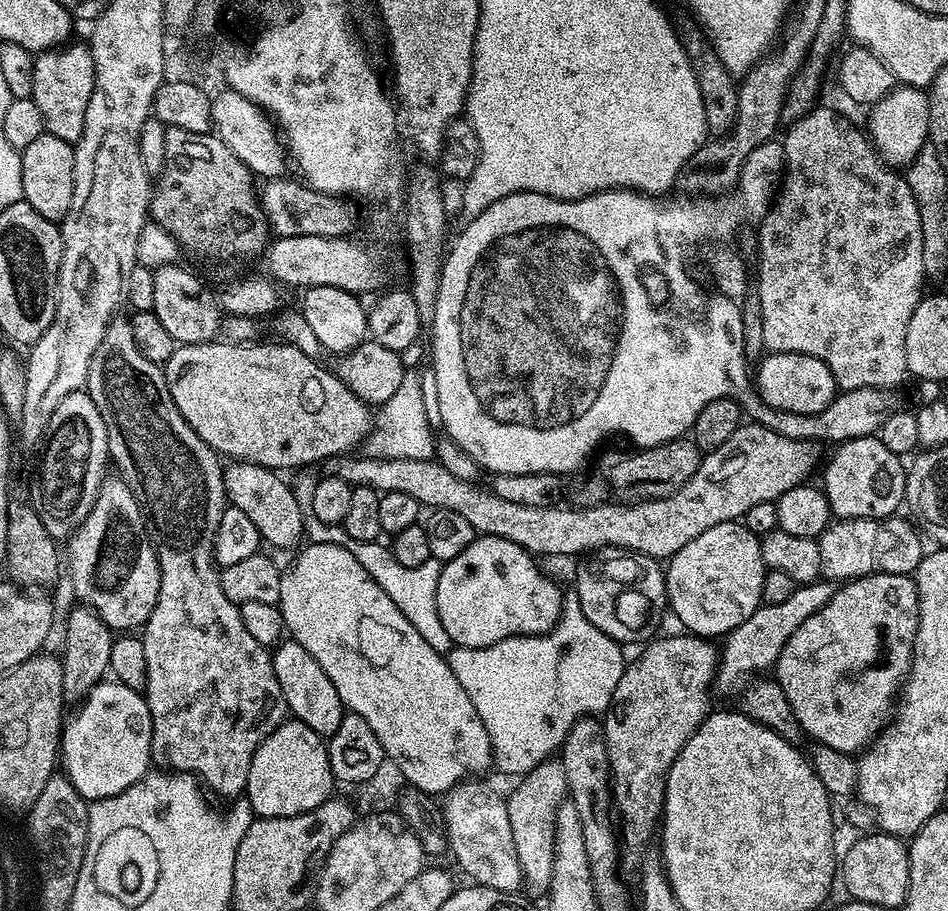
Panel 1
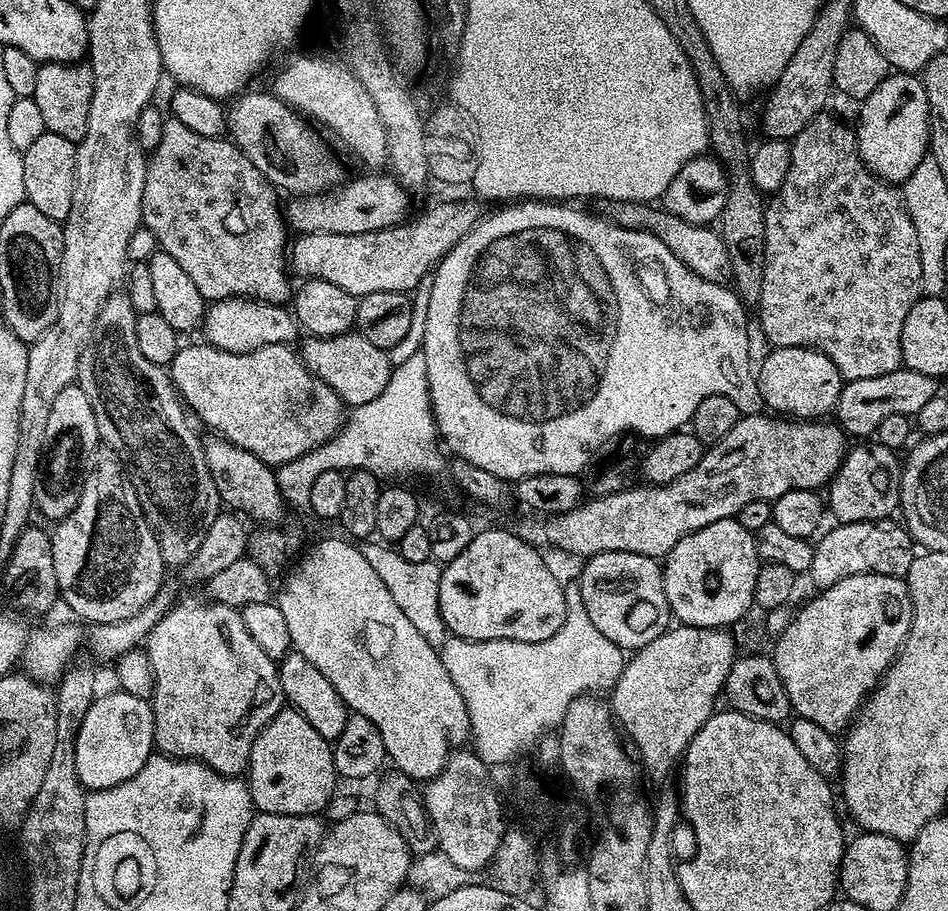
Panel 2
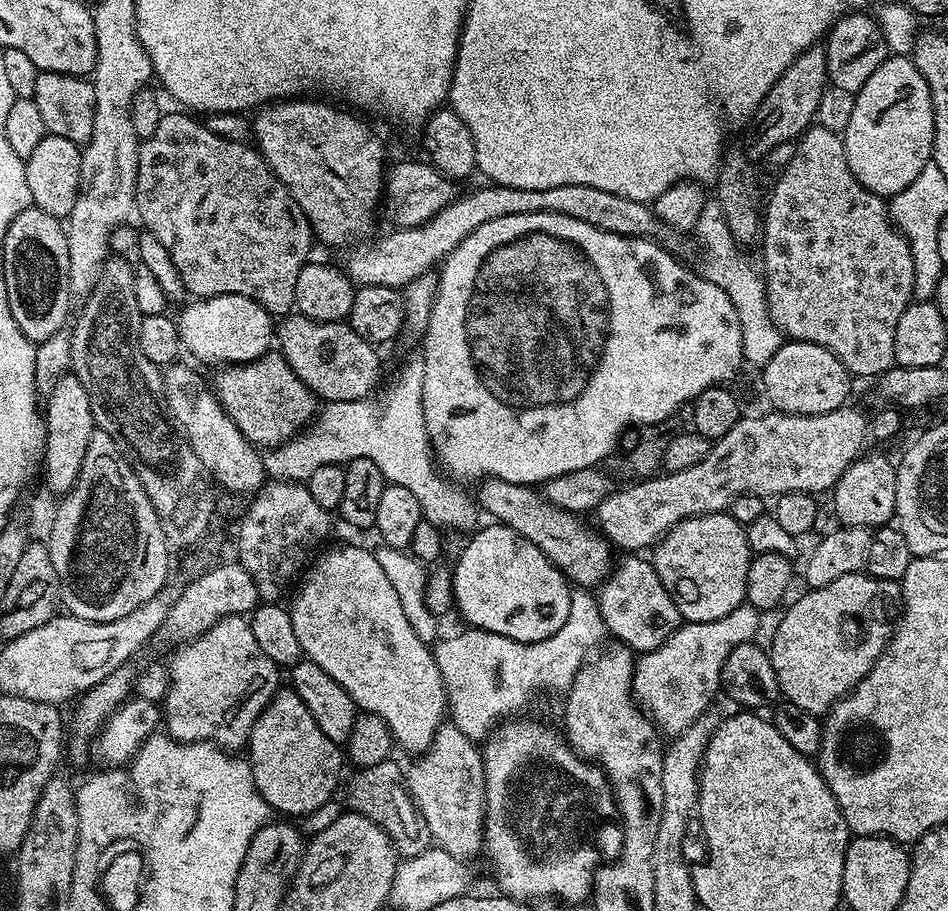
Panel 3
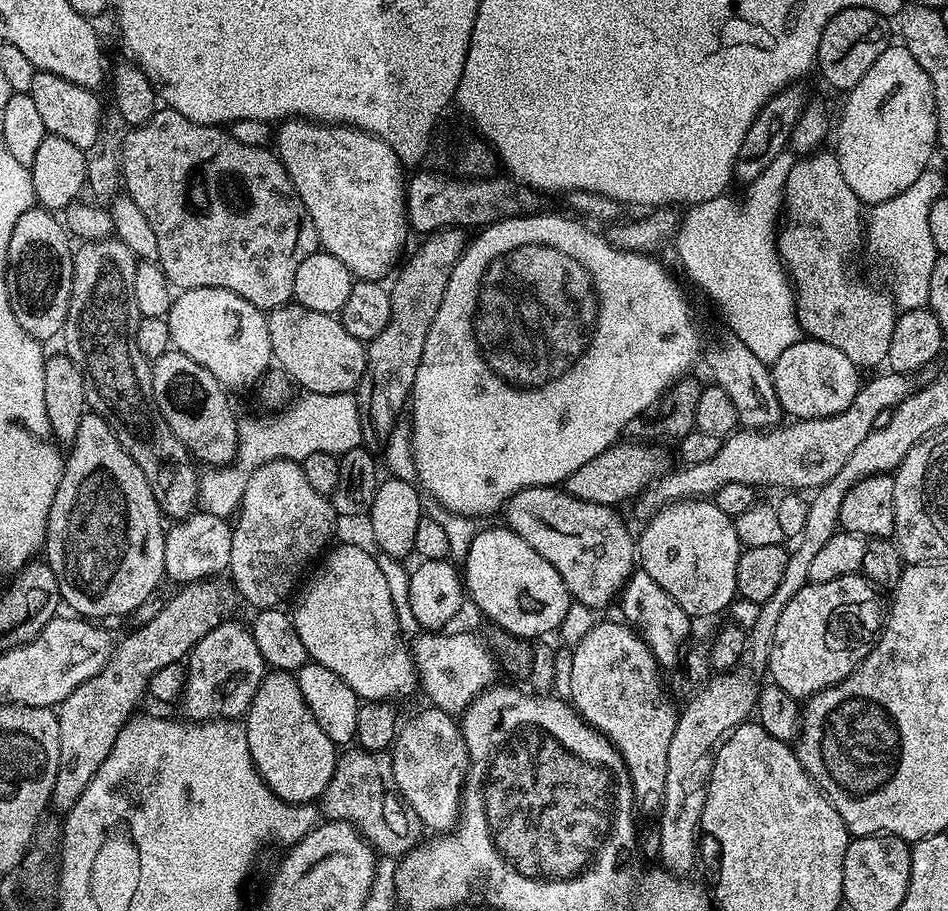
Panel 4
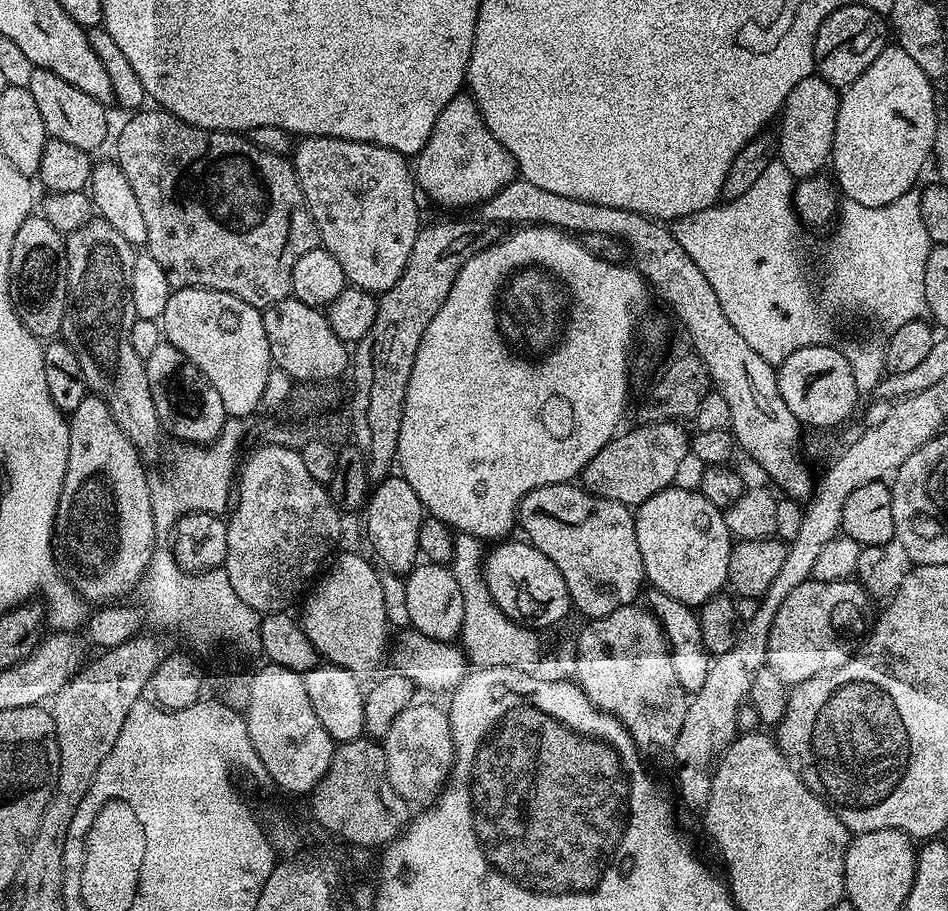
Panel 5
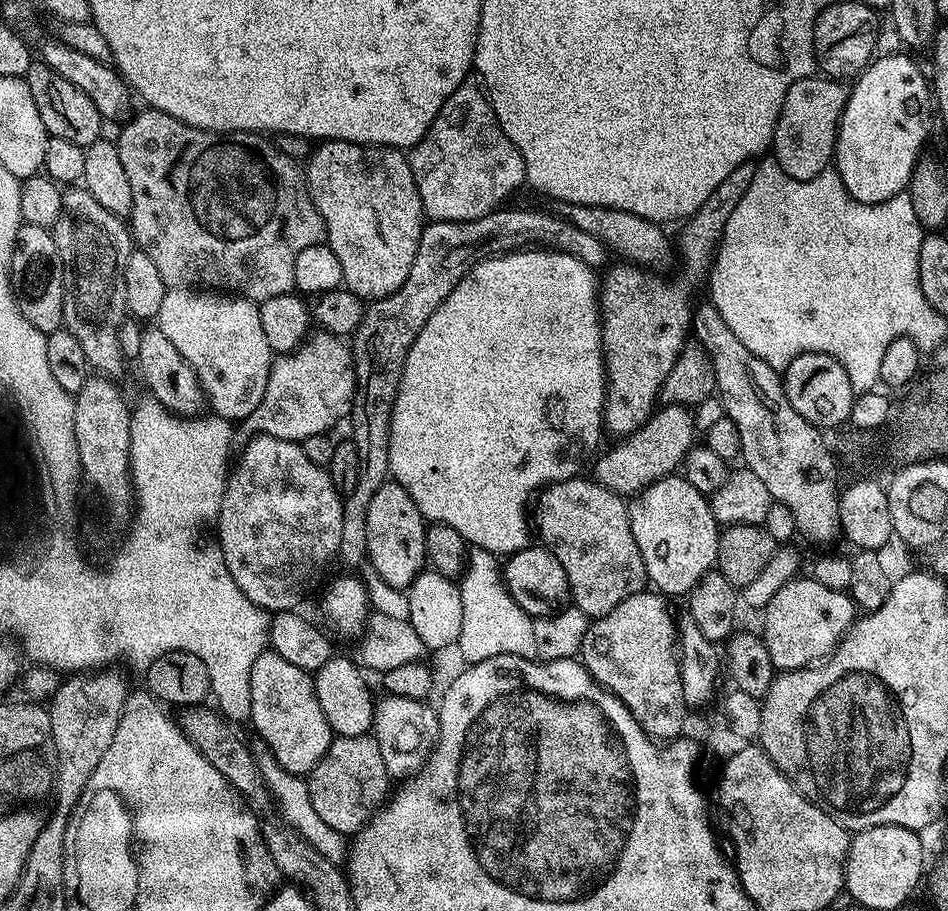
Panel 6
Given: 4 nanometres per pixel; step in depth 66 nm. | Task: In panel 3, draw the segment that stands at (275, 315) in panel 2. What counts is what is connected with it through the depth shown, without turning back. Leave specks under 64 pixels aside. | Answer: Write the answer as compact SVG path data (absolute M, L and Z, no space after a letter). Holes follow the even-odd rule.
M238 294L205 296L191 302L178 315L180 342L198 359L215 366L248 364L273 347L274 318L258 302Z

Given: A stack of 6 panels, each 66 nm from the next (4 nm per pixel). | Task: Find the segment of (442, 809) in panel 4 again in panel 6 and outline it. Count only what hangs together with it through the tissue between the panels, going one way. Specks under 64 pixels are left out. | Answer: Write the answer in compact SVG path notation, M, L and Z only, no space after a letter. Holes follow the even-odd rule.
M389 695L377 703L374 735L378 750L382 750L382 762L386 762L389 777L412 778L433 756L440 741L440 717L435 707L427 708L426 705L424 700Z

